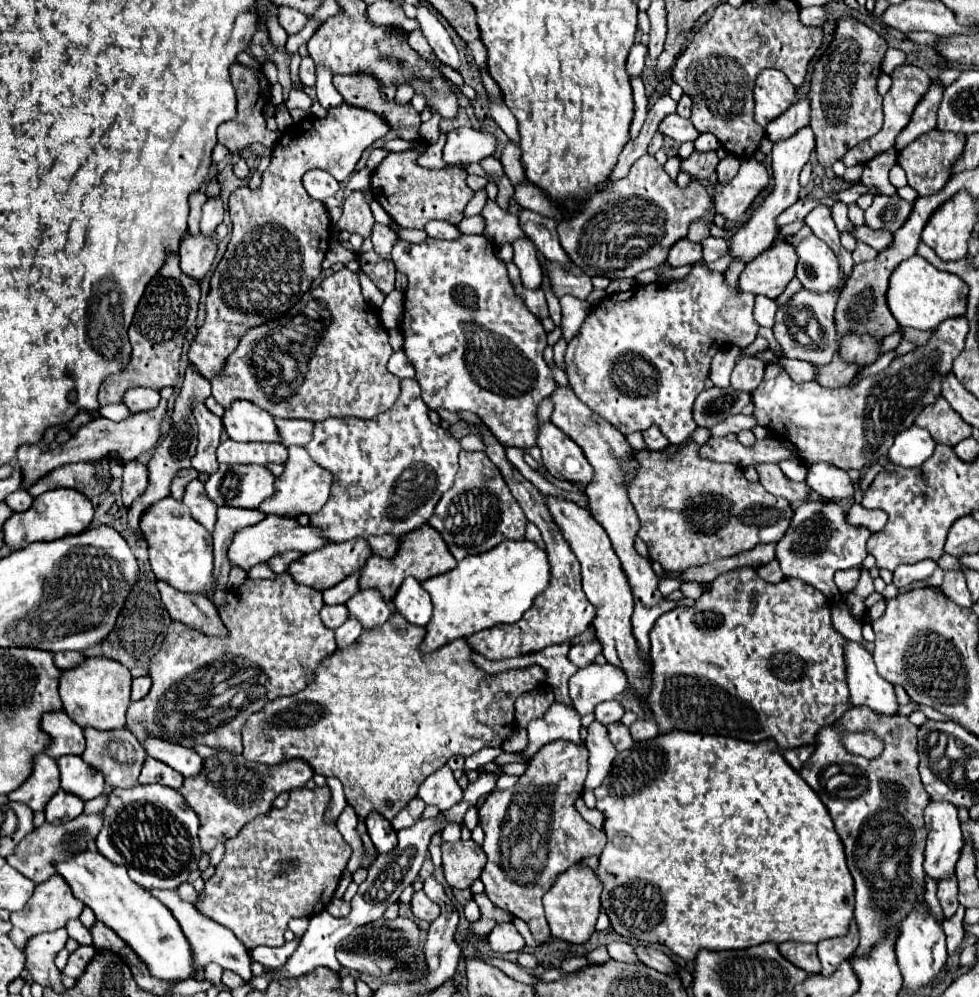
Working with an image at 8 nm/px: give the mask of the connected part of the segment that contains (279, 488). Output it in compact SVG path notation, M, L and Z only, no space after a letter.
M289 445L287 453L289 453L289 457L287 457L287 463L283 465L285 471L275 481L275 493L259 505L259 511L263 511L265 515L279 515L279 517L295 519L305 513L311 515L311 513L319 511L323 507L323 503L327 503L329 493L331 493L331 475L327 475L327 471L323 471L323 467L319 467L317 463L311 461L305 447Z

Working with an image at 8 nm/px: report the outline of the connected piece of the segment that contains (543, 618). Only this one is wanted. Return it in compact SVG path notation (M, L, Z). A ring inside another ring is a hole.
M459 421L459 423L455 423L455 425L449 427L449 433L455 439L461 439L467 433L477 433L477 435L483 437L485 447L487 447L485 453L489 455L489 459L503 473L503 477L505 477L505 481L507 481L513 497L523 507L527 519L539 527L541 537L543 537L543 541L547 545L547 559L549 559L549 565L551 565L549 587L535 597L535 601L533 601L531 609L527 611L527 615L523 615L523 619L517 623L517 629L515 629L515 623L511 627L491 627L491 631L479 631L479 635L467 637L467 645L475 653L479 653L479 655L495 661L495 659L507 659L507 657L519 657L519 655L527 655L527 653L537 653L537 651L541 651L541 649L545 649L549 645L559 645L559 643L571 641L575 635L583 633L591 625L591 621L595 617L595 609L591 607L591 603L587 601L587 597L581 591L581 583L579 583L579 561L573 557L573 551L571 551L571 547L567 547L567 541L563 539L561 529L557 527L557 523L553 521L551 513L547 511L547 499L545 499L545 495L541 495L513 467L513 463L505 457L503 445L493 439L493 435L491 435L491 431L487 431L487 427L473 427L473 425L469 425L469 429L467 429L465 425L467 425L465 421Z

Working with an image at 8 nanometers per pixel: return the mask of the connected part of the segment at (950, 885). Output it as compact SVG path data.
M951 875L949 879L937 881L937 899L941 903L945 917L951 917L957 911L959 903L957 903L957 879L955 879L955 875Z

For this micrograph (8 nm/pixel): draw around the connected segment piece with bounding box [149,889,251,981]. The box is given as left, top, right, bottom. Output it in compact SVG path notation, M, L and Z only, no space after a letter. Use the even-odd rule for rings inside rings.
M151 889L149 891L153 897L157 897L171 913L173 917L177 919L183 935L187 937L189 945L191 945L191 955L193 955L193 965L195 967L203 967L207 963L217 963L221 965L223 969L229 969L229 971L235 971L237 975L241 975L245 981L251 979L251 957L249 957L249 951L243 947L243 943L239 943L239 939L235 939L235 935L215 923L213 919L209 919L207 915L203 915L195 905L183 901L177 893L177 889Z

